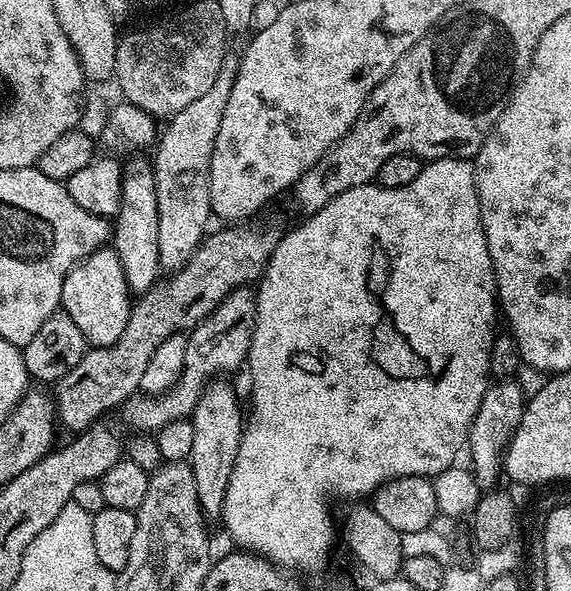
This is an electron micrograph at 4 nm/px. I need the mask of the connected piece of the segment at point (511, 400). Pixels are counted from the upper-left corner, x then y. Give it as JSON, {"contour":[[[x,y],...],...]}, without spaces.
{"contour":[[[499,378],[491,382],[482,395],[480,409],[476,409],[476,417],[470,426],[468,440],[468,467],[480,488],[494,489],[499,486],[498,478],[501,480],[504,475],[504,452],[520,425],[520,417],[524,413],[527,400],[521,385],[513,378]]]}

